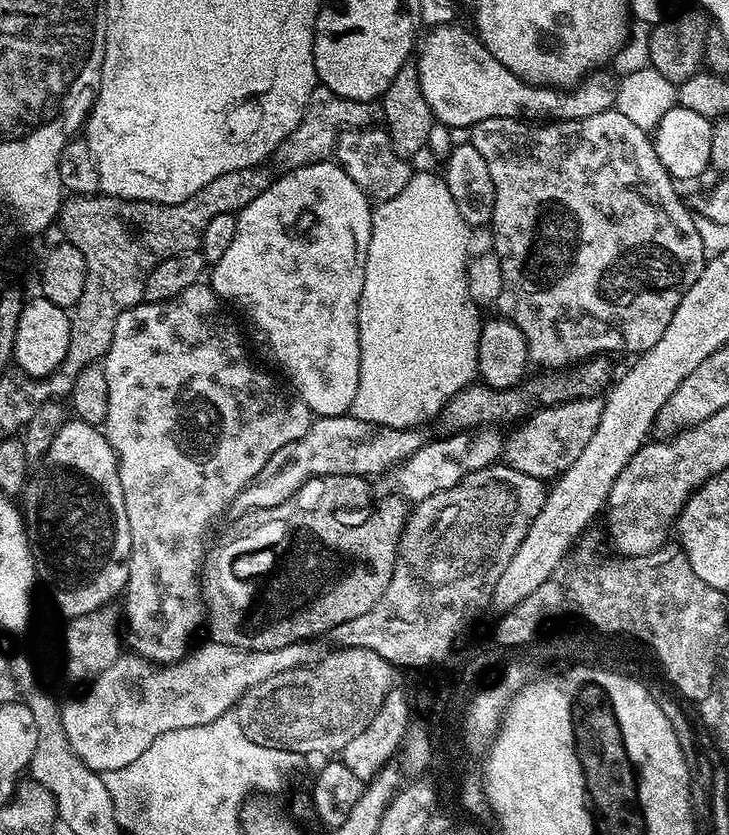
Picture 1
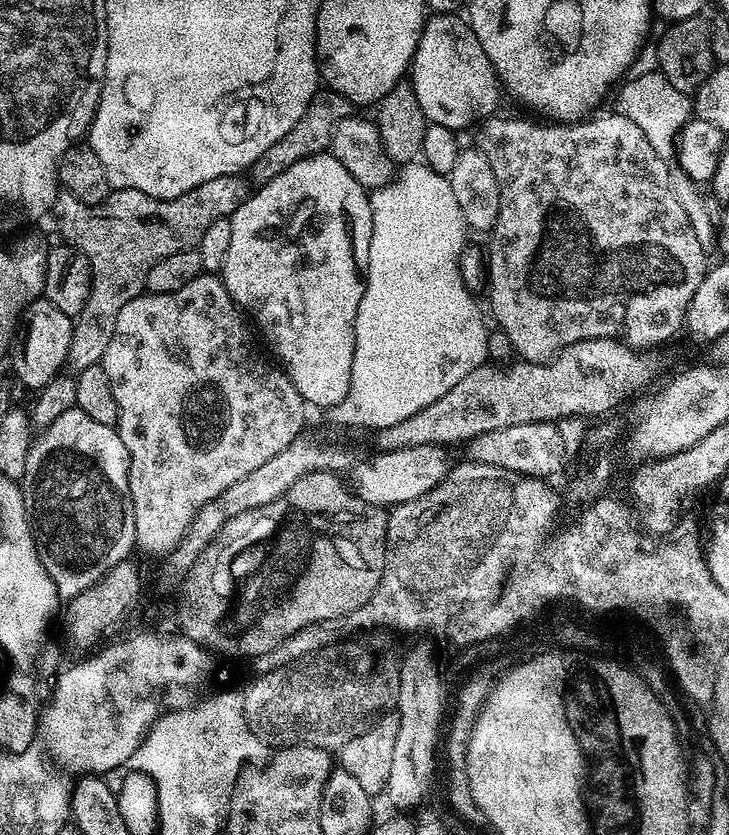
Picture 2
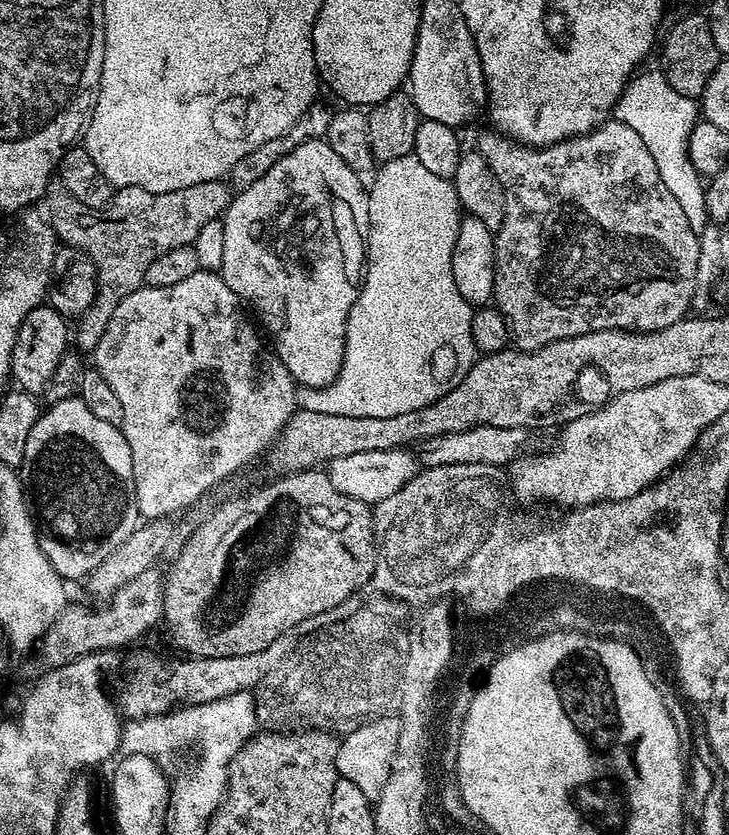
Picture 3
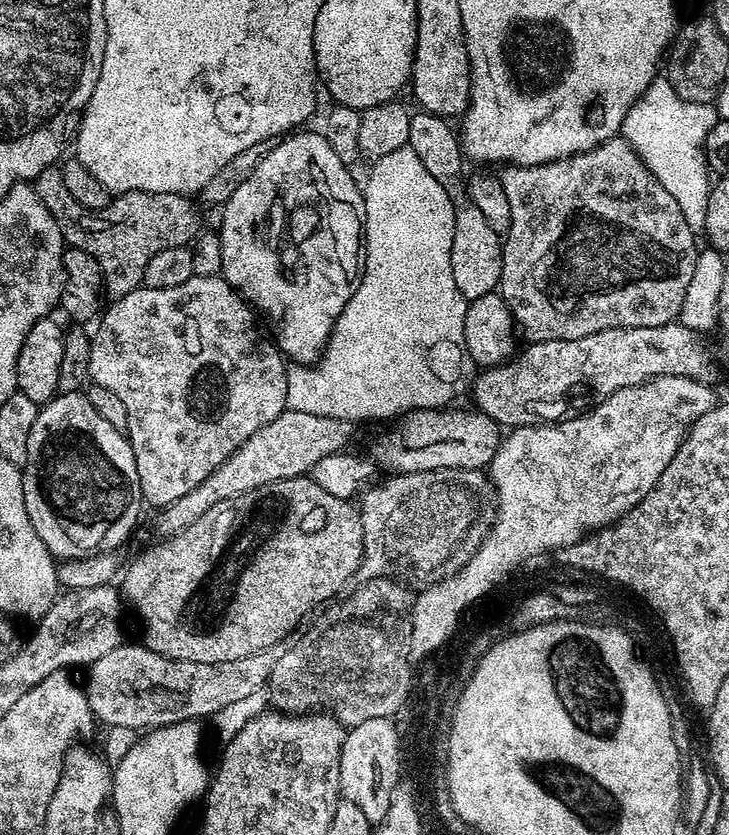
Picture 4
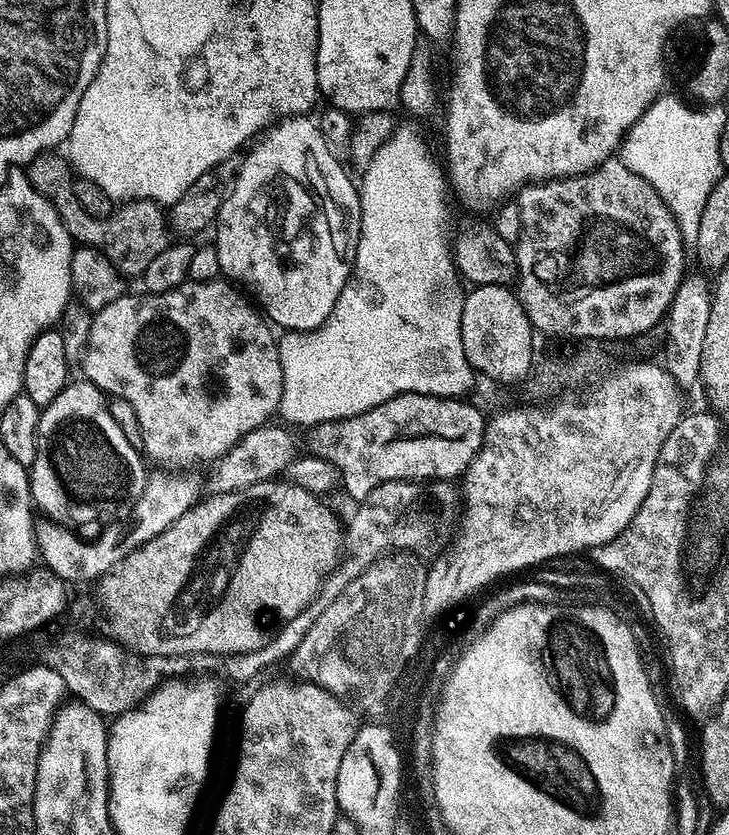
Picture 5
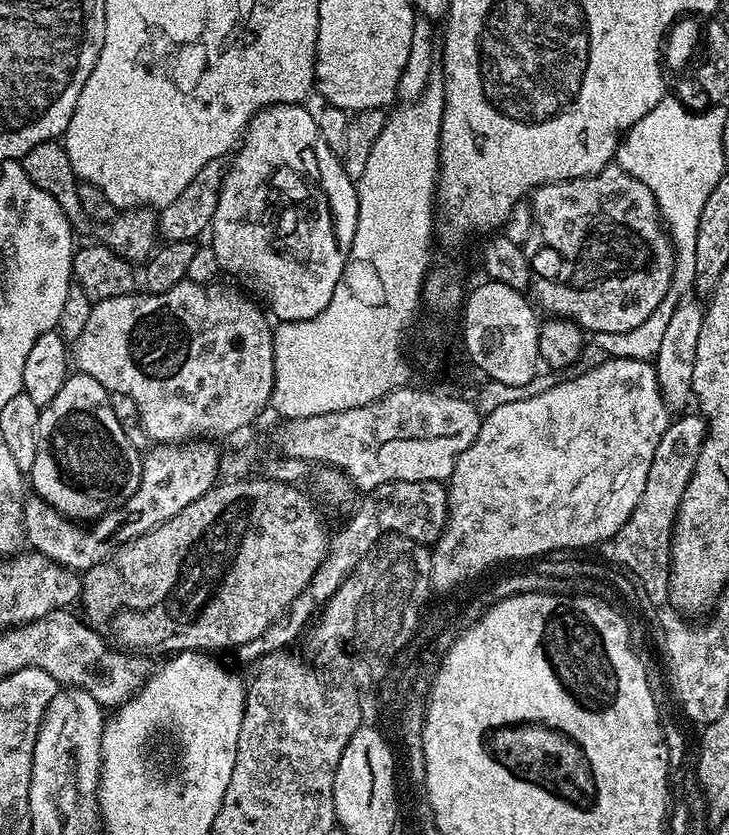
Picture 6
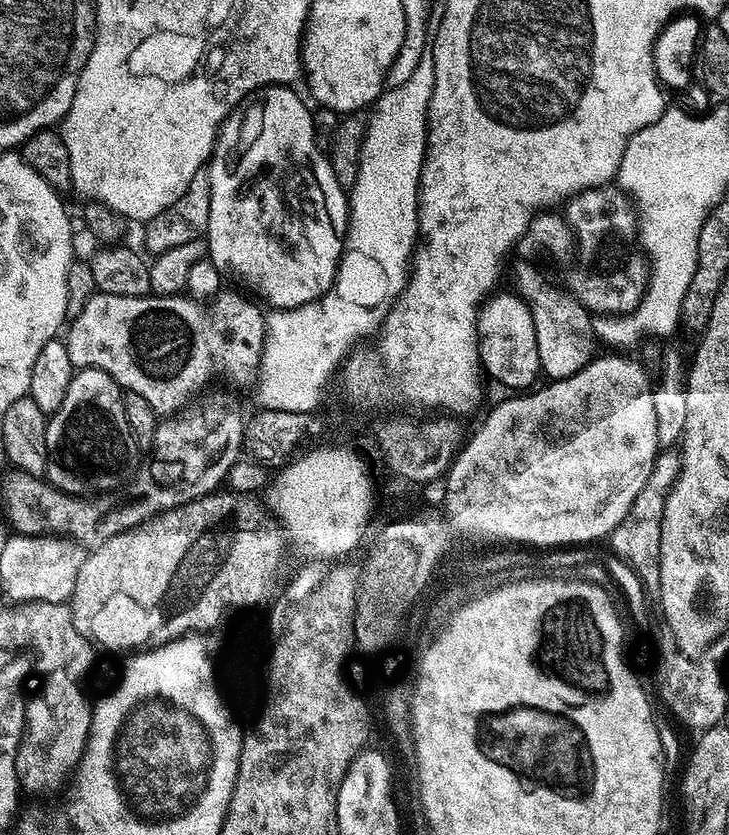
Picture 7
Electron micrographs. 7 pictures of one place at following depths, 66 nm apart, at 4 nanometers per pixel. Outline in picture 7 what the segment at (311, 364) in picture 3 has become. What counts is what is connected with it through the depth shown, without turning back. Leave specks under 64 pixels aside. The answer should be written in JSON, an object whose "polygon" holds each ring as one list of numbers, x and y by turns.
{"polygon":[[269,86,259,89,243,107,232,112,224,121,216,139,216,148,212,151,212,158,206,165,210,178,210,222,206,233,207,259,214,262,214,266,221,274,228,275,229,272,234,279,241,280,245,284,243,287,253,297,261,296,256,298,263,301,265,305,272,304,268,306,276,310,312,304,316,300,321,300,330,291,336,281,340,257,344,255,344,237,348,234,349,193,338,182,338,178,334,178,331,159,325,153,324,156,320,153,321,145,317,141,312,121,313,109,304,105,303,98,295,92,296,90,292,86]]}

